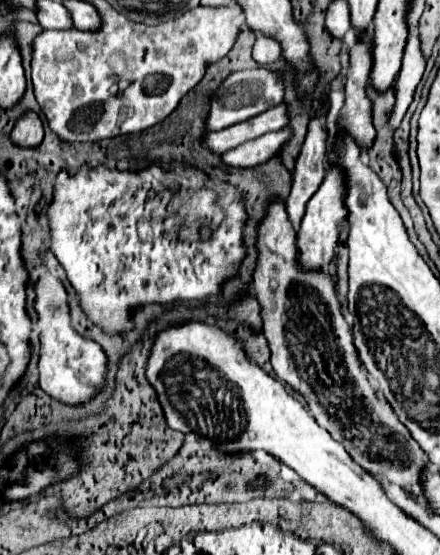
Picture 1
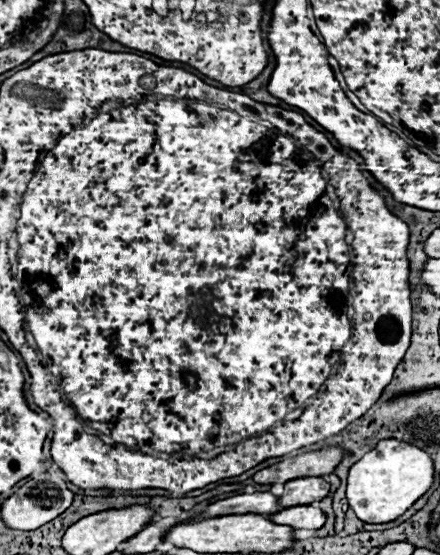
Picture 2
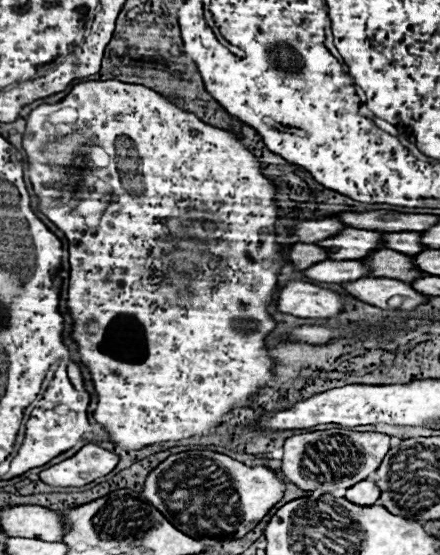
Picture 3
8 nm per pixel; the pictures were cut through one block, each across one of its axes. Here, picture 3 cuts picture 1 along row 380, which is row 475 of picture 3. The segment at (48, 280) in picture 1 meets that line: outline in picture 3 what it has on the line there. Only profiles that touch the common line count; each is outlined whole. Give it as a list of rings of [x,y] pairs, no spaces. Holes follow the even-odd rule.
[[[86,444],[72,458],[40,472],[40,480],[50,486],[84,486],[100,476],[110,474],[118,464],[118,454],[96,444]]]

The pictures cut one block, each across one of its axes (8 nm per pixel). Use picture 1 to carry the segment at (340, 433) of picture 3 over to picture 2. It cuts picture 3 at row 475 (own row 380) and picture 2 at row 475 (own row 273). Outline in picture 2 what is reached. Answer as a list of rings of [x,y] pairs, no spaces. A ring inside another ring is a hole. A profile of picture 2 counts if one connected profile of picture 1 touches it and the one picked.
[[[324,448],[318,452],[292,456],[256,472],[252,480],[256,484],[284,484],[302,476],[328,476],[342,460],[342,454],[344,452],[340,448]]]

